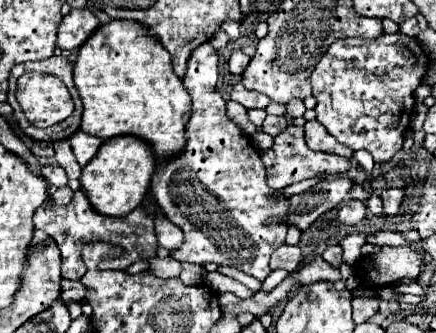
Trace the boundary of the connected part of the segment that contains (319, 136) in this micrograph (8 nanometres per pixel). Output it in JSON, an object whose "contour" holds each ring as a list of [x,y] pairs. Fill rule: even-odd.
{"contour":[[[310,120],[304,126],[306,130],[306,144],[312,150],[322,150],[322,152],[334,152],[338,156],[352,156],[352,150],[346,148],[344,144],[338,144],[338,140],[334,140],[334,136],[330,136],[330,132],[326,132],[326,128],[322,124],[318,124],[318,120]]]}

